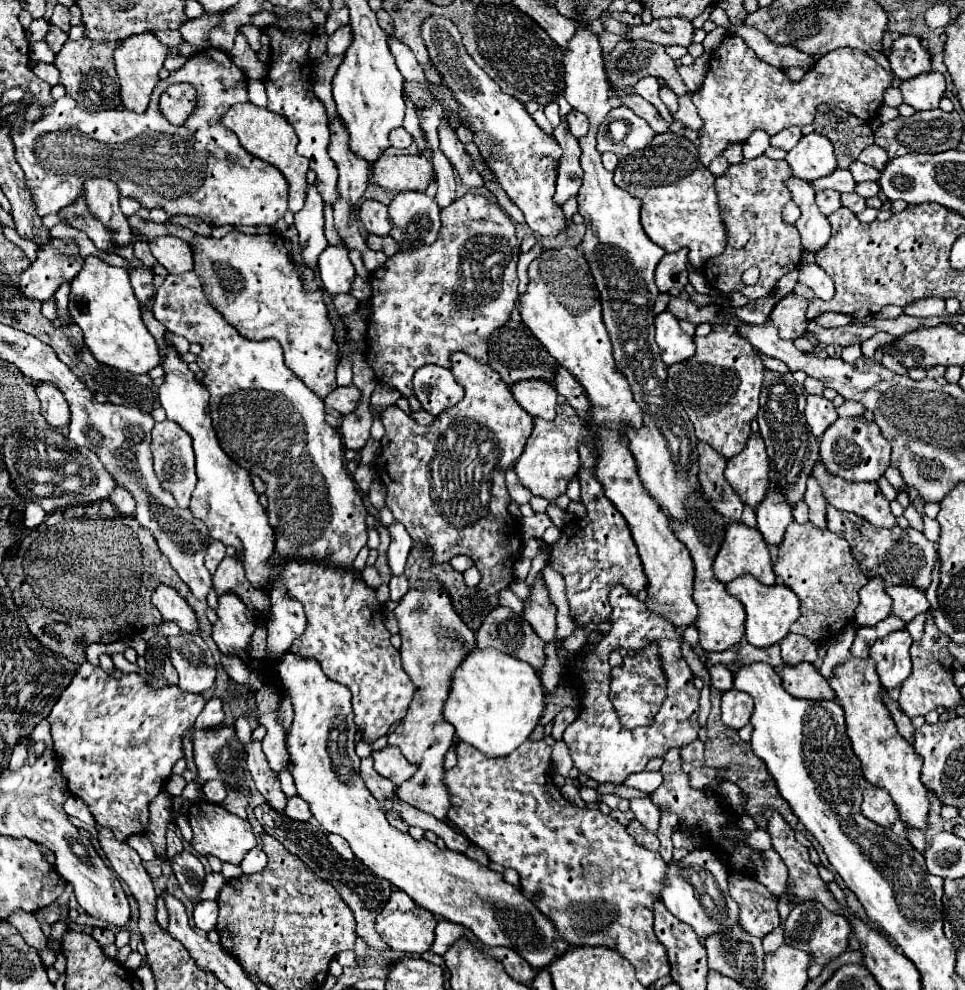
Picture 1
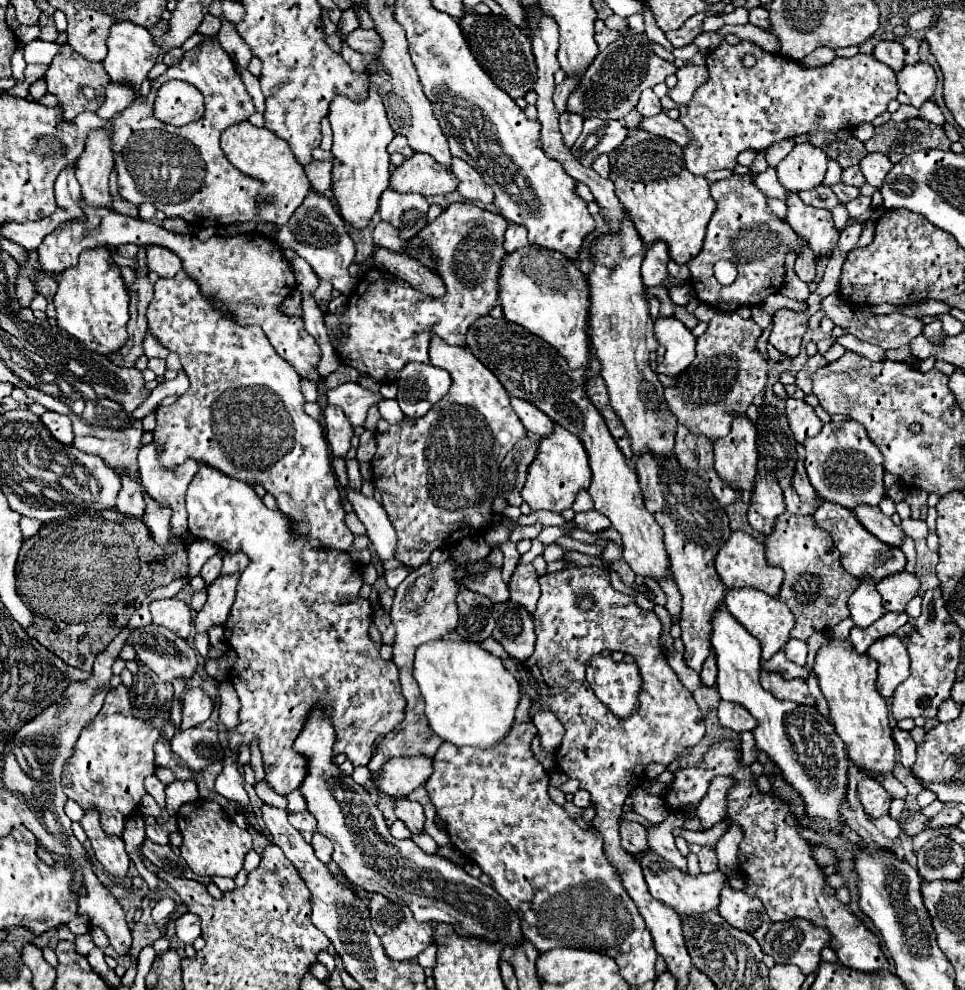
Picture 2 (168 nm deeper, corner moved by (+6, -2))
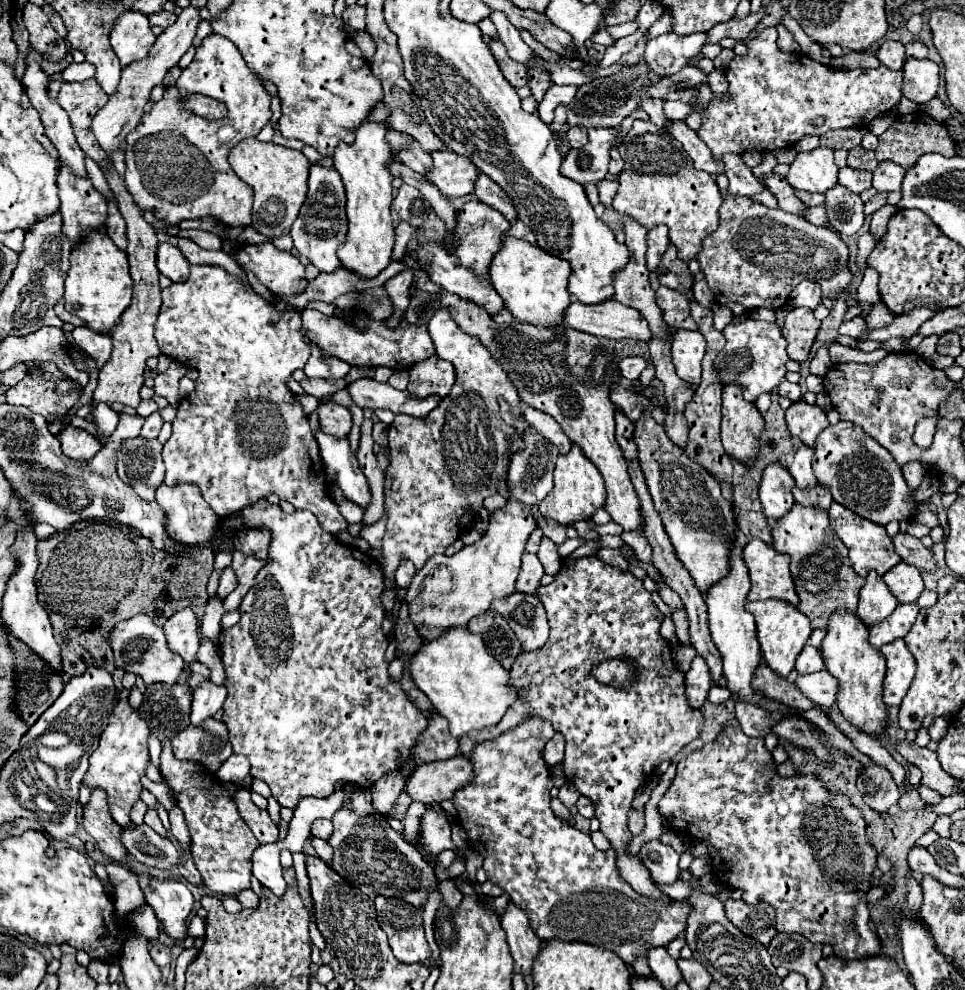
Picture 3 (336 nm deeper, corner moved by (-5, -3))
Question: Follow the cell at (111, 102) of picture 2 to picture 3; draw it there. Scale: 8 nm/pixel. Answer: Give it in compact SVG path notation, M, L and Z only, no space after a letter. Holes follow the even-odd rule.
M192 6L184 8L182 14L178 16L178 20L158 36L158 40L154 42L148 58L142 58L140 62L132 62L132 66L122 68L122 78L120 78L120 84L118 84L118 92L108 100L108 104L92 120L92 132L94 132L96 140L100 142L100 146L106 150L106 154L116 150L120 146L120 142L128 136L128 132L132 132L136 128L136 122L144 114L144 104L148 102L150 90L164 80L168 70L172 66L176 66L178 60L184 56L184 52L192 46L192 38L196 36L198 22L200 22L198 10L192 8Z

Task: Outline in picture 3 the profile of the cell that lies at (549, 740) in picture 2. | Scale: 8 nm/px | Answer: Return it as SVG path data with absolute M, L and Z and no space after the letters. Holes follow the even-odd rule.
M556 732L554 738L544 748L544 762L548 768L552 768L552 766L560 764L562 758L564 758L564 738L560 736L560 732Z

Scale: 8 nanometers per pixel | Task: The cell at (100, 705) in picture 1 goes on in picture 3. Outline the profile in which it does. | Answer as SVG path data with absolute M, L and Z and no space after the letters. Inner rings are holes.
M120 700L114 712L110 714L110 724L106 732L102 732L98 750L94 750L90 758L90 768L84 776L84 782L88 784L90 790L102 788L108 794L110 814L122 828L130 824L130 818L128 818L130 808L140 798L140 792L142 792L140 776L146 774L146 766L150 760L148 742L146 742L148 734L150 730L146 728L146 722L138 716L138 712L130 708L128 700Z

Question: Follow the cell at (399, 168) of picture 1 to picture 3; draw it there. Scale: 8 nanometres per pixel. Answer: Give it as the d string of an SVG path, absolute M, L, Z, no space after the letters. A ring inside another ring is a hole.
M452 150L432 152L434 168L426 178L438 186L438 190L448 198L458 198L474 192L474 184L478 178L478 168L468 162L468 158L458 156Z

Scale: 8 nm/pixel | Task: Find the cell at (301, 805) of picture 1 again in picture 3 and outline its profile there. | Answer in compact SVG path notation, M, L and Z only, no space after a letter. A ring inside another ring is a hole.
M316 820L312 824L312 836L322 838L322 840L328 840L330 834L332 834L332 822L330 820Z

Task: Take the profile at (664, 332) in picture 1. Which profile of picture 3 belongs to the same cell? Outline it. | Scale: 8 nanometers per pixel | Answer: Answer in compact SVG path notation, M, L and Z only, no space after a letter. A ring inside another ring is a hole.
M676 330L672 334L672 364L676 368L676 374L692 386L700 384L704 350L706 342L700 332Z

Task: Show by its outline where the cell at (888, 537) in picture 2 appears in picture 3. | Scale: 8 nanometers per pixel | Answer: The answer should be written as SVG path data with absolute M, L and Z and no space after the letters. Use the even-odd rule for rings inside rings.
M898 534L892 538L892 542L894 542L894 548L896 548L898 556L902 558L902 562L916 566L922 572L934 572L938 568L932 552L918 538L914 538L910 534Z

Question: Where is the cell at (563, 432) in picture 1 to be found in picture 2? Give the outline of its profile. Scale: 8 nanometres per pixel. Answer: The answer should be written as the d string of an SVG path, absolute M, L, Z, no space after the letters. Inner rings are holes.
M555 425L555 431L539 441L537 457L533 459L533 465L529 465L529 479L521 489L521 497L533 511L547 509L561 513L563 509L569 509L573 505L577 491L587 489L589 483L591 469L585 447L581 445L581 441L577 441L577 437L573 437L573 433L561 429L561 425Z

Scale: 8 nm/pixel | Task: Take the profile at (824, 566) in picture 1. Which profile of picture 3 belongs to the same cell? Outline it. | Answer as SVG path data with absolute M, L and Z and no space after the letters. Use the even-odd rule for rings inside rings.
M796 502L788 514L776 520L772 528L772 546L780 554L788 554L792 560L790 574L800 596L798 610L810 618L812 628L826 628L830 614L836 608L846 608L852 612L856 610L858 590L864 578L852 570L848 550L840 538L836 538L836 532L830 528L828 514L824 510L800 506Z

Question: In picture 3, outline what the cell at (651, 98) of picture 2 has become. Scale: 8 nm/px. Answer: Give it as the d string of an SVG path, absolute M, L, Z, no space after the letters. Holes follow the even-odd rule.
M670 100L670 102L664 102L664 112L672 120L686 120L694 110L692 110L692 104L684 104L680 100Z

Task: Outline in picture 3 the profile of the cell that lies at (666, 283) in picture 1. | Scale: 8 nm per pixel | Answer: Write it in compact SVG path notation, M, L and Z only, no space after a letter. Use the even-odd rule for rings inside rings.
M658 224L658 226L654 226L654 228L648 230L648 234L646 234L646 244L648 244L646 262L648 262L648 268L650 270L656 270L658 268L660 256L668 248L668 242L670 242L668 240L668 228L664 224Z

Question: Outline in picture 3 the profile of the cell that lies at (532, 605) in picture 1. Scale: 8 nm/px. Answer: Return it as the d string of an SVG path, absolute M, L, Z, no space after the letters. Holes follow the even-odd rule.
M524 552L522 568L520 568L520 574L516 580L516 590L524 592L524 594L536 594L536 590L540 588L542 576L544 576L544 568L542 568L538 556Z

